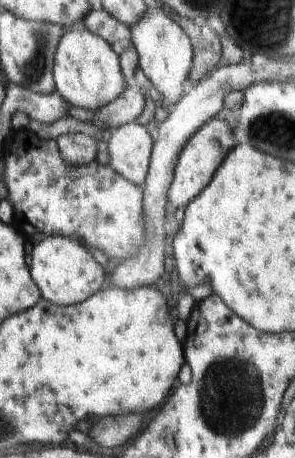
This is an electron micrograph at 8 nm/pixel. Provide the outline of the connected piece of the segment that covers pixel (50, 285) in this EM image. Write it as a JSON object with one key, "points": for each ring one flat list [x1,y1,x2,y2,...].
{"points":[[46,236,36,243,28,254,32,257,30,273,41,297,59,306,82,303,107,285,104,268,94,260,92,253,76,240,64,236]]}

